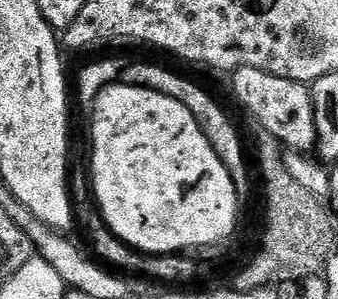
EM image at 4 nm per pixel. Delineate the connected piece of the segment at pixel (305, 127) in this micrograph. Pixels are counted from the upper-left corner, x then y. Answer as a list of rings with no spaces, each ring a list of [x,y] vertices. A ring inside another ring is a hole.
[[[242,67],[231,74],[232,93],[240,100],[240,105],[252,116],[251,120],[261,124],[267,131],[280,140],[285,150],[296,155],[308,155],[317,148],[316,140],[316,108],[312,102],[312,90],[305,82],[282,79],[278,75],[270,75],[266,71],[258,71],[258,67]]]

